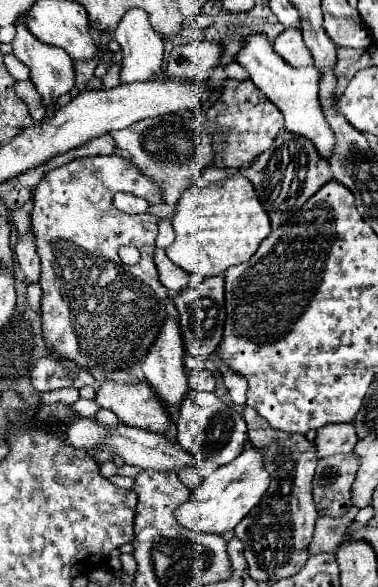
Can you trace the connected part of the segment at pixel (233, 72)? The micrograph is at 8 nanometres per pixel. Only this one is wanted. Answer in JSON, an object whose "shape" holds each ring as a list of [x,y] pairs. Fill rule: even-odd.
{"shape":[[[229,63],[223,71],[227,73],[227,77],[229,77],[229,79],[237,79],[237,81],[251,79],[251,77],[249,77],[249,73],[245,73],[245,69],[241,69],[237,63]]]}

